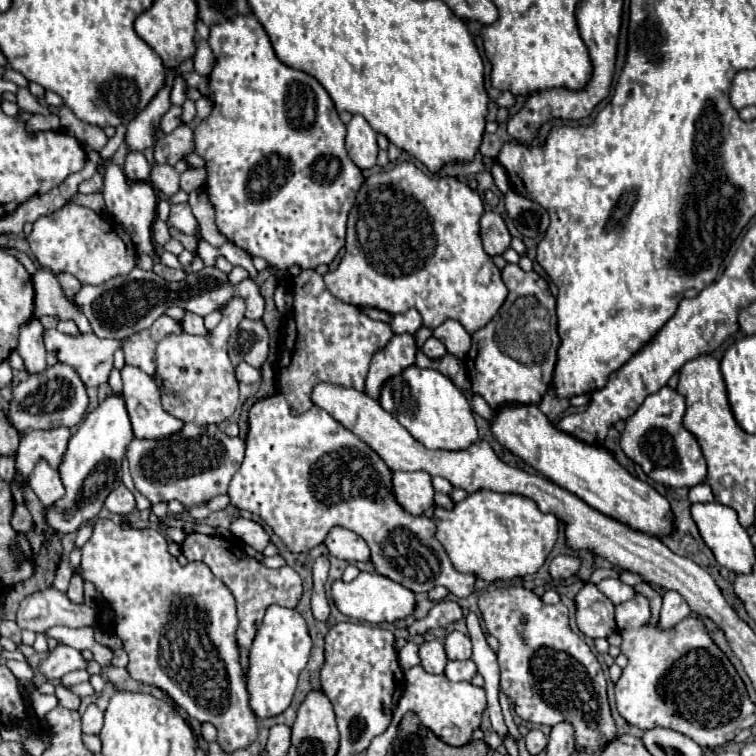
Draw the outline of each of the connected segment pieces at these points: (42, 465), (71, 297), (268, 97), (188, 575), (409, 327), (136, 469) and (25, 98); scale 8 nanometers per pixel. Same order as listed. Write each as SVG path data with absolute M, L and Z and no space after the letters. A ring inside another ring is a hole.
M39 460L35 464L33 472L29 474L29 486L37 494L37 498L41 500L43 506L57 502L65 494L59 472L53 470L45 460Z
M59 272L59 274L57 274L57 280L59 280L59 284L61 284L61 290L63 290L65 298L73 304L73 302L75 302L75 294L81 290L81 282L79 282L75 276L65 274L65 272Z
M237 14L221 24L213 24L209 32L209 46L215 54L215 66L209 74L209 100L213 104L211 114L193 130L193 142L195 142L195 154L199 154L205 160L207 168L207 178L203 184L203 190L209 196L209 202L215 208L215 224L217 230L227 238L227 242L237 244L251 256L261 256L265 258L271 266L277 270L289 270L291 266L299 268L315 268L319 264L331 264L337 252L345 246L345 224L347 224L347 214L349 208L353 208L353 196L357 188L363 184L363 174L361 170L349 160L347 150L345 150L345 124L339 120L339 114L325 92L325 88L309 74L285 66L273 52L273 46L259 24L259 20L253 14Z
M99 518L99 520L93 522L93 534L91 534L91 538L87 540L87 544L81 550L81 578L91 582L95 586L95 590L105 598L107 606L99 612L97 624L99 624L99 628L109 630L109 632L113 632L115 636L121 638L123 650L129 656L127 672L129 672L129 676L133 680L163 690L191 718L197 718L199 722L211 722L217 728L217 732L219 732L217 744L221 746L221 750L225 754L230 754L235 750L239 750L239 748L245 748L245 746L249 746L257 738L255 714L253 714L253 710L249 706L249 692L247 692L247 686L245 686L245 680L243 680L243 672L241 672L241 664L239 664L239 648L237 648L237 640L235 640L235 632L237 632L235 600L233 600L233 594L229 592L229 588L225 588L225 584L219 578L213 576L213 572L209 570L207 564L203 564L203 562L189 562L187 566L179 566L177 558L167 552L167 540L165 540L165 536L161 532L151 530L151 528L137 530L137 528L131 528L131 526L125 526L125 524L115 524L109 518Z
M407 310L405 314L391 316L389 322L393 334L413 334L421 328L421 314L417 310Z
M185 424L185 428L173 436L159 440L133 438L127 446L127 460L135 488L151 504L179 500L187 508L225 494L233 474L241 466L243 454L245 442L241 438L229 438L213 424L209 428Z
M19 88L17 90L17 104L19 104L21 110L31 112L31 114L49 114L49 108L47 106L41 106L37 102L37 98L31 96L29 88Z

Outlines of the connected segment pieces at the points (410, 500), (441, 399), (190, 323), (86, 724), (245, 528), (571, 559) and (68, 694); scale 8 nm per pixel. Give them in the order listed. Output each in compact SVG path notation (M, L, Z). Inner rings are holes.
M393 472L393 490L397 502L411 514L423 514L435 504L429 472Z
M409 366L401 374L391 376L381 386L379 404L429 450L465 450L477 440L477 426L467 398L447 376L437 370Z
M185 312L183 320L181 320L181 326L189 334L203 334L205 336L205 332L207 332L207 328L203 326L203 318L193 314L193 312Z
M91 704L85 710L85 714L81 718L81 724L83 724L83 732L85 734L99 734L101 732L101 724L103 724L103 712L95 704Z
M233 518L229 532L233 536L237 536L239 540L243 540L245 544L249 544L251 548L255 548L257 552L263 552L263 548L269 544L269 536L267 532L253 520L245 520L245 518Z
M561 554L561 556L555 556L555 558L551 560L549 572L551 572L551 576L553 576L555 580L559 580L559 578L567 580L567 578L571 578L571 576L577 574L579 566L581 566L581 560L579 560L577 556L563 556L563 554Z
M57 684L57 688L55 688L55 696L57 696L59 704L61 704L63 708L69 708L69 710L77 710L79 704L81 704L81 698L75 696L71 690L63 688L61 684Z

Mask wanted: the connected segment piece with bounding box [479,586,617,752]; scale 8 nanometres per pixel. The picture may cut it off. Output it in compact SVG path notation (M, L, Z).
M521 586L505 588L490 587L479 596L479 610L485 620L485 628L491 636L495 636L501 644L499 648L499 666L501 666L501 690L515 702L515 712L527 722L553 726L557 720L573 720L577 740L575 746L581 750L599 750L615 738L615 722L611 718L609 702L607 702L607 682L605 676L599 676L601 666L585 644L569 628L569 612L559 604L545 604L535 592Z

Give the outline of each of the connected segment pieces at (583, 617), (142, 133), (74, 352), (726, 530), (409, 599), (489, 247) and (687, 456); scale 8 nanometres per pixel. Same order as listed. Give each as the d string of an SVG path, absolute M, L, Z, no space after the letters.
M585 582L585 586L575 596L577 612L577 628L589 638L607 638L617 630L615 624L615 604L599 592L593 582Z
M167 70L165 86L155 94L155 98L143 108L127 126L127 136L125 142L129 144L129 150L145 150L147 146L153 146L155 142L155 132L157 132L157 120L169 110L169 94L171 86L175 80L175 70Z
M57 329L45 330L43 340L45 340L45 348L49 352L55 350L59 362L73 366L87 386L99 386L109 380L109 372L113 370L113 354L115 350L123 348L123 342L125 342L125 340L113 340L113 338L99 338L95 334L67 336L67 334L57 332Z
M697 502L697 504L691 504L691 516L699 528L699 534L701 538L705 540L705 544L711 548L715 560L725 566L727 570L733 570L735 574L745 574L745 572L751 572L753 564L755 564L755 548L749 540L749 534L747 530L739 524L737 520L737 512L729 506L723 506L719 502Z
M359 572L359 576L351 582L335 580L331 586L331 598L341 614L371 624L395 622L411 616L415 610L415 594L411 590L407 590L399 582L393 582L381 574L371 574L371 572Z
M485 212L479 220L481 226L481 242L489 256L503 254L511 244L511 234L503 222L503 218L495 212Z
M661 388L657 394L647 396L643 406L625 422L625 432L621 434L621 448L627 458L637 462L643 472L671 488L693 488L707 480L707 464L701 448L691 432L683 428L685 398L671 388Z

